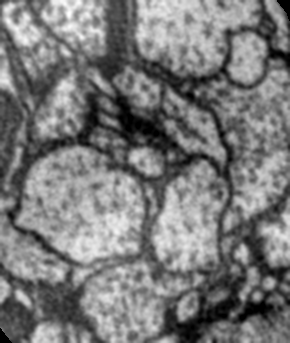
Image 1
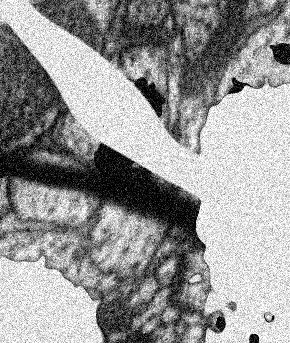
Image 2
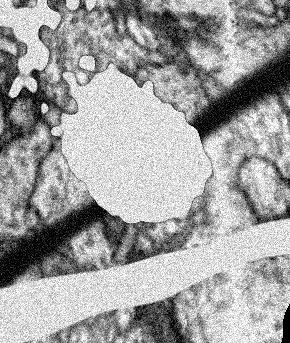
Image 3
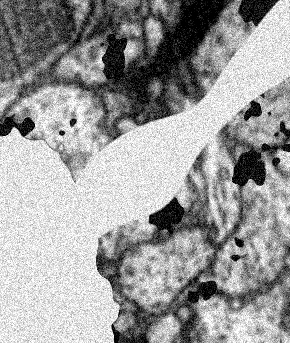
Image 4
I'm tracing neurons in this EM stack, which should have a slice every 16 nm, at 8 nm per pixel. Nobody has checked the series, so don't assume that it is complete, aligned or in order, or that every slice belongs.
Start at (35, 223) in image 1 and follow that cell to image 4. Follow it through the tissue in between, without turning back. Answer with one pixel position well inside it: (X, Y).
(54, 140)

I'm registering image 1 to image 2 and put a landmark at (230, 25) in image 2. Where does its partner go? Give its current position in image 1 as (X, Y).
(112, 3)

